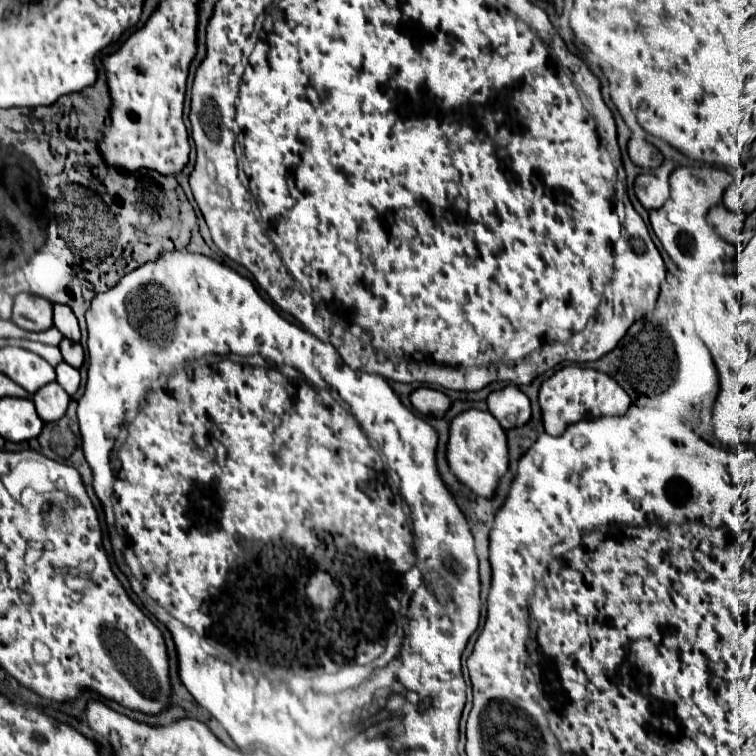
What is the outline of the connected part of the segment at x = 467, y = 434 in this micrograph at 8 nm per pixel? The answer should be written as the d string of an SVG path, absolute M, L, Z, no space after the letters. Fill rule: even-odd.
M468 409L456 415L450 423L450 437L446 445L446 461L454 477L468 487L478 497L490 499L496 493L498 481L504 473L508 473L508 437L506 431L498 425L496 417L488 411Z

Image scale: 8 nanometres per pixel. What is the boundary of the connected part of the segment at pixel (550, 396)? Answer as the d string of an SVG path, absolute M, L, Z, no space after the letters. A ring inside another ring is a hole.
M568 365L556 371L540 387L540 407L542 407L544 429L554 437L562 435L568 425L574 425L578 421L596 419L602 415L626 415L630 405L632 405L630 397L624 393L624 389L620 389L620 385L616 385L616 381L612 381L612 377L596 369L586 369L578 365Z

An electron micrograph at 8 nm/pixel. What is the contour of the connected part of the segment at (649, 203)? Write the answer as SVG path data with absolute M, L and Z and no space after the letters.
M642 173L642 175L636 177L634 191L636 191L638 201L648 211L662 207L666 203L668 195L670 195L668 193L668 183L660 181L656 175L650 175L650 173Z

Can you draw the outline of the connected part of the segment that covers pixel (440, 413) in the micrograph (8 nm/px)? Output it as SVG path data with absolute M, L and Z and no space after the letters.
M420 387L412 391L410 401L416 411L420 411L422 415L432 415L432 417L444 417L444 413L450 407L450 399L442 391L428 389L428 387Z

